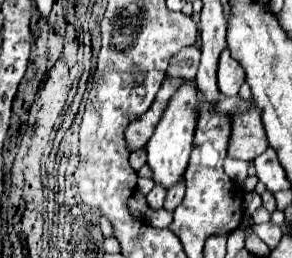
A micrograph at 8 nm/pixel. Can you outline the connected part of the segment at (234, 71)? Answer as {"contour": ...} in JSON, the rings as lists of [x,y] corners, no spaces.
{"contour":[[[225,48],[221,52],[221,60],[219,60],[219,72],[217,72],[217,82],[219,82],[219,90],[223,96],[237,96],[239,86],[243,84],[245,74],[243,74],[243,66],[239,62],[235,62],[235,58],[231,56],[231,52]]]}

